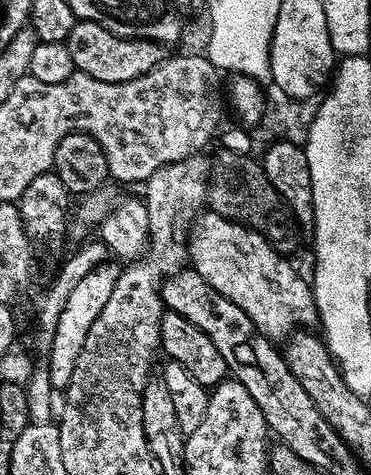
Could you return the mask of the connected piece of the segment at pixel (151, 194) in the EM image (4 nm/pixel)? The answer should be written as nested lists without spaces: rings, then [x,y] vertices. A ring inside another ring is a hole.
[[[203,154],[191,155],[180,162],[172,162],[168,166],[158,169],[145,180],[142,192],[144,204],[147,205],[147,217],[149,218],[150,233],[146,249],[138,259],[129,262],[126,268],[136,271],[136,287],[148,287],[148,291],[160,290],[160,284],[154,277],[156,273],[168,272],[170,265],[181,270],[189,260],[187,242],[177,237],[174,233],[174,215],[182,208],[182,203],[207,200],[208,175],[211,160]]]

